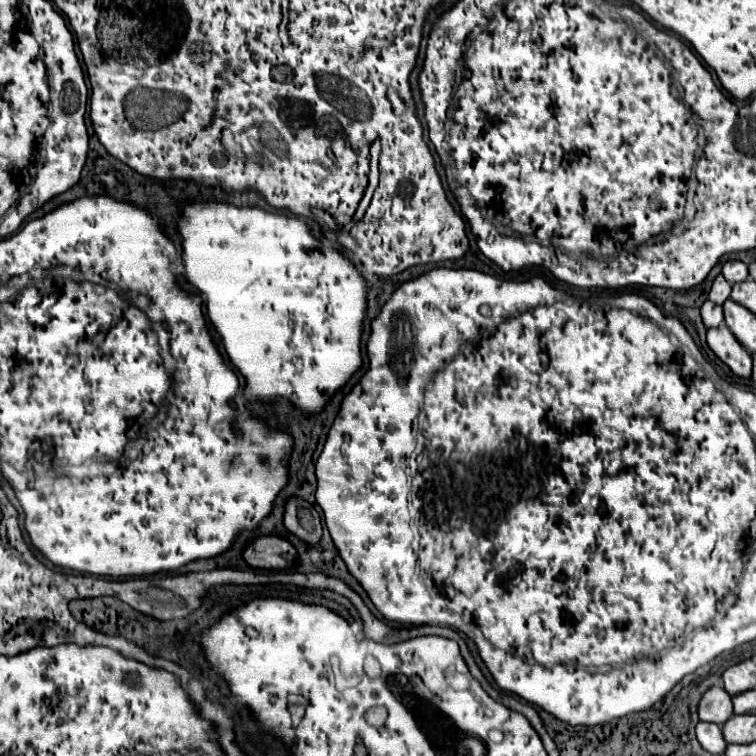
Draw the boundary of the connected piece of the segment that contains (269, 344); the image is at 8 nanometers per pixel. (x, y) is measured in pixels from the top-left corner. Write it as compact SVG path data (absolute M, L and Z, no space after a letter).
M192 203L186 205L180 217L178 231L184 239L184 253L182 253L182 263L188 281L200 291L200 297L204 303L208 303L208 319L214 325L214 329L220 333L222 343L226 347L226 353L230 355L230 361L242 371L242 375L248 381L248 397L264 399L275 403L276 397L290 399L296 407L300 407L306 415L320 411L324 403L330 399L332 391L342 387L352 373L362 365L360 359L360 335L362 335L362 321L364 321L364 311L366 311L366 283L362 275L356 271L352 261L338 253L336 249L324 247L320 241L316 241L310 235L308 225L298 219L298 217L282 217L282 215L270 215L260 209L238 209L232 205L224 203Z

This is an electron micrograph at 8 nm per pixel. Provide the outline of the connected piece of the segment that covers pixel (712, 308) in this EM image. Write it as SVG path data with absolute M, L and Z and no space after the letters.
M706 301L700 311L702 311L702 321L704 321L704 325L706 325L708 329L722 325L722 321L724 321L722 305L716 305L716 303L712 303L712 301Z

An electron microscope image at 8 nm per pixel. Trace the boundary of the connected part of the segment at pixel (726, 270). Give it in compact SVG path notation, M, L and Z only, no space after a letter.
M726 261L722 267L722 275L726 277L728 283L738 283L748 279L748 267L742 261Z

